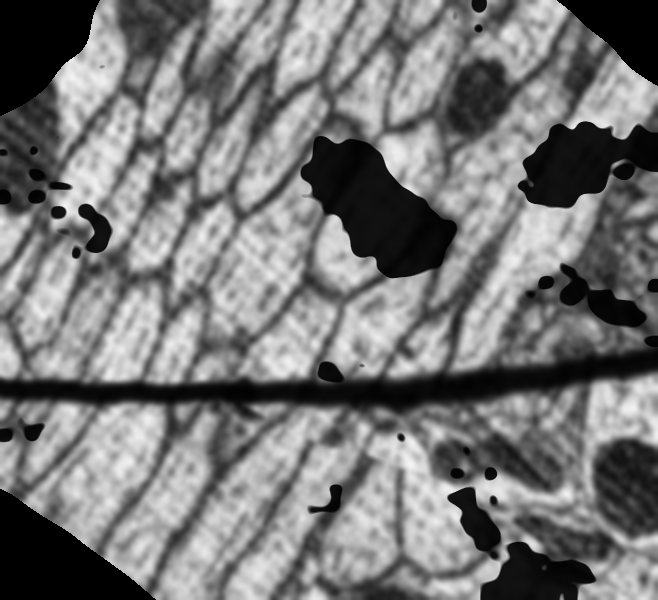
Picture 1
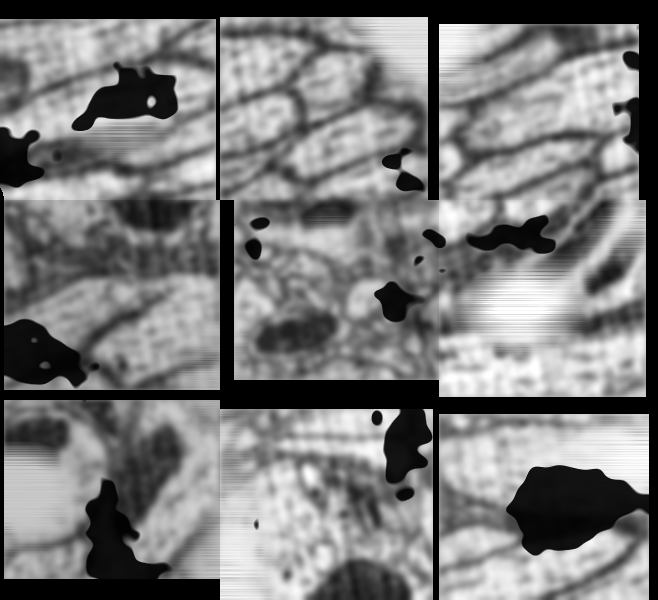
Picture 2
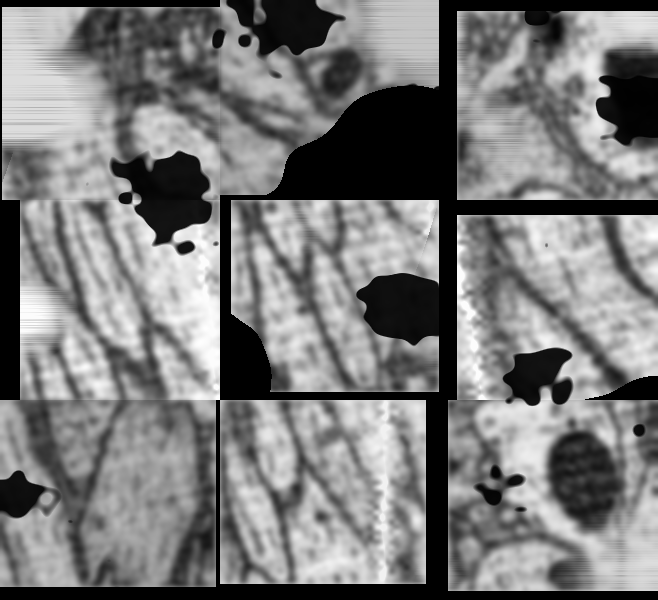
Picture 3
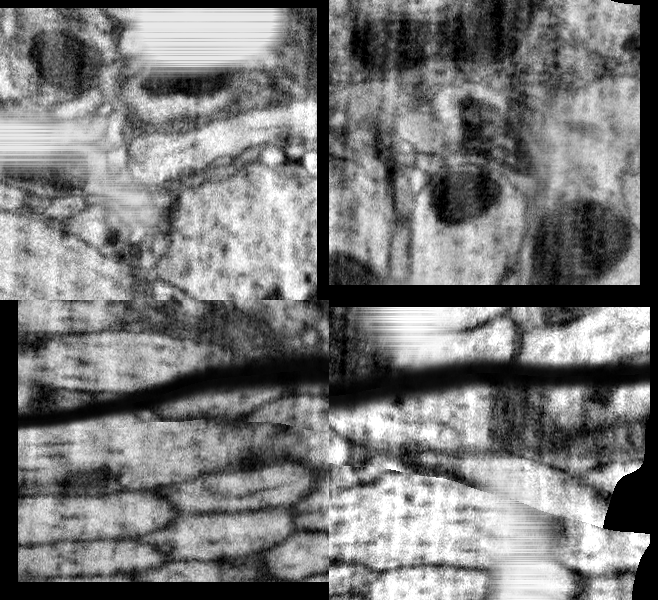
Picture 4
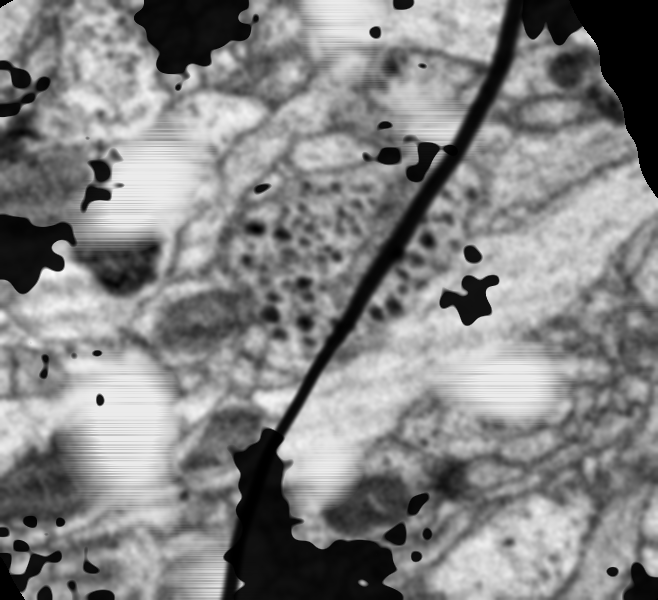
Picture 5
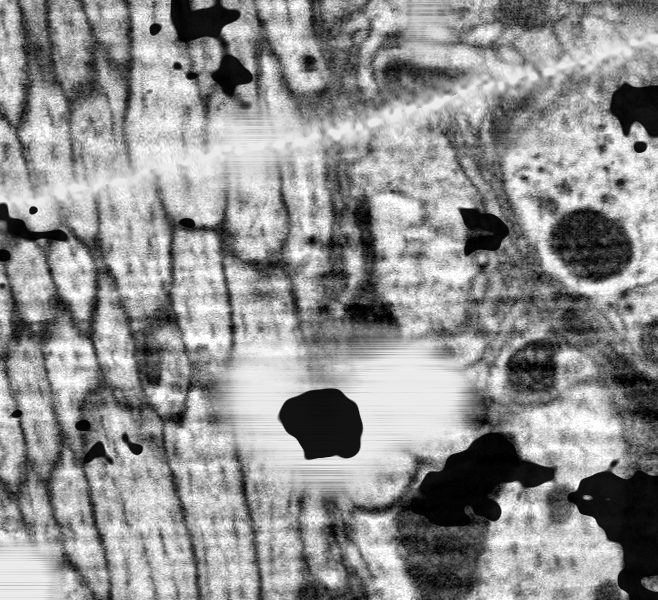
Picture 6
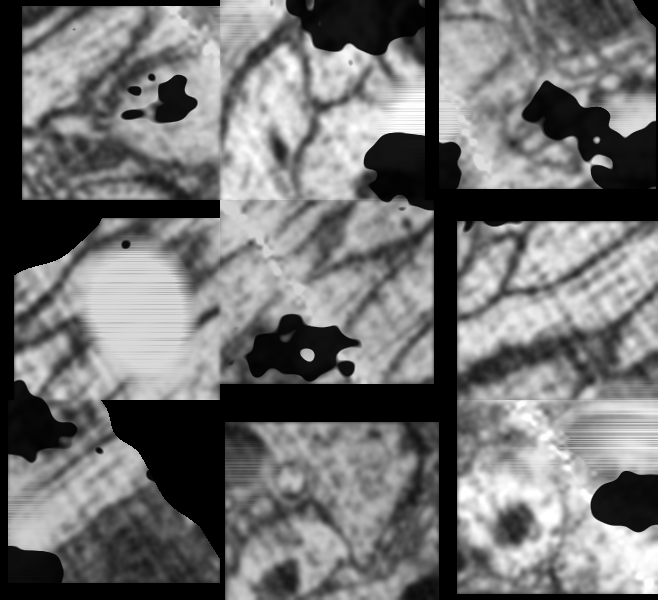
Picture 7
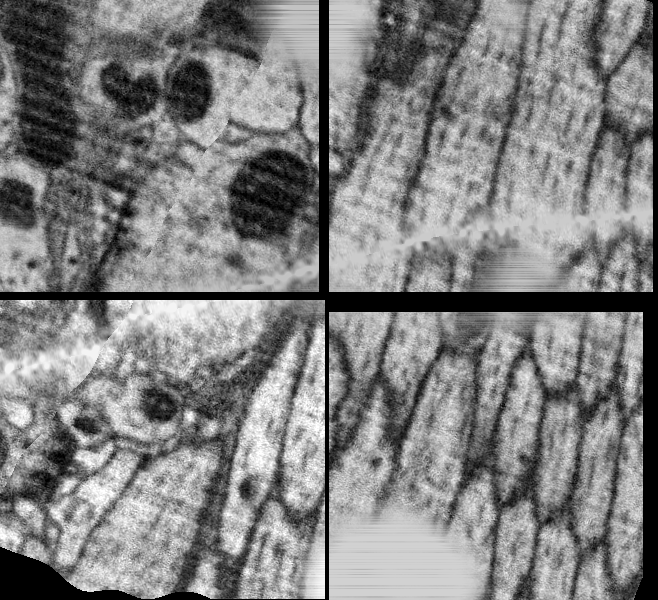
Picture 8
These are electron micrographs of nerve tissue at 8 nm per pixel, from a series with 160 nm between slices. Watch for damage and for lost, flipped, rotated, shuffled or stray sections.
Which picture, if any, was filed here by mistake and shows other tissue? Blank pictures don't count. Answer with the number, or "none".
5

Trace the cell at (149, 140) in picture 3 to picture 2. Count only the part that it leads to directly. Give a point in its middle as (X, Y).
(460, 200)

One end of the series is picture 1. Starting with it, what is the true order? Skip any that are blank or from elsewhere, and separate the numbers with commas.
1, 6, 8, 4, 2, 7, 3

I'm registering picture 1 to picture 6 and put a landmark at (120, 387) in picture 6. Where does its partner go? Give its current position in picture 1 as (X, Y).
(180, 326)

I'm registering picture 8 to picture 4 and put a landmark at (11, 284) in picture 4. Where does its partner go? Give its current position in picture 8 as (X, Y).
(191, 516)

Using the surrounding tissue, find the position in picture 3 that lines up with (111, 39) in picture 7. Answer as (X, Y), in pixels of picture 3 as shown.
(44, 539)

